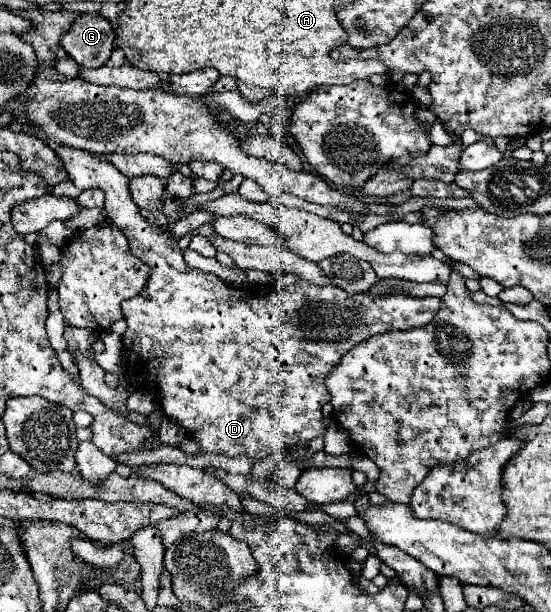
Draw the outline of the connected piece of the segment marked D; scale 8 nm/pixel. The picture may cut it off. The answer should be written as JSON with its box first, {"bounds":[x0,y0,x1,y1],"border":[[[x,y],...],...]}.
{"bounds":[33,130,439,480],"border":[[[39,130],[33,134],[39,134],[39,138],[59,154],[67,168],[69,180],[79,190],[99,188],[105,192],[105,214],[127,236],[131,252],[151,268],[147,284],[139,296],[121,304],[123,318],[127,322],[121,344],[125,354],[125,372],[131,384],[147,384],[147,388],[157,394],[163,414],[183,426],[201,446],[201,452],[225,454],[231,458],[245,454],[255,460],[249,474],[253,479],[267,480],[295,444],[313,440],[325,432],[321,406],[329,402],[331,396],[327,396],[323,376],[335,368],[343,354],[375,334],[425,326],[439,312],[439,298],[415,298],[405,294],[349,294],[333,284],[319,286],[305,280],[297,280],[291,286],[267,288],[249,284],[233,288],[211,272],[187,266],[177,240],[157,226],[151,226],[141,216],[139,206],[135,206],[127,190],[129,180],[119,176],[111,164],[99,160],[97,154],[55,144]]]}

